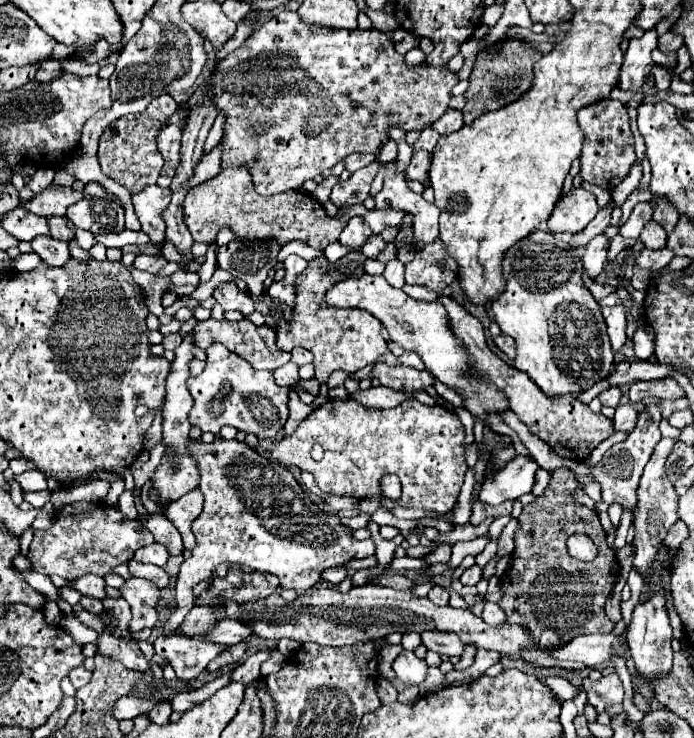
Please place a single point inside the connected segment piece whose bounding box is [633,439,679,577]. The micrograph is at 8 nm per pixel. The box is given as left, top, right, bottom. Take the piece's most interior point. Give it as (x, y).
(656, 510)

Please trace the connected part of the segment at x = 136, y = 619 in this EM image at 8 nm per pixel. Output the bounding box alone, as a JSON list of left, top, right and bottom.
[119,577,161,631]

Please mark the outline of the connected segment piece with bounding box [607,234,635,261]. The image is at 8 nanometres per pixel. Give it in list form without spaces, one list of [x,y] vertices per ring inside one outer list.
[[[621,234],[615,235],[610,240],[611,249],[608,249],[607,260],[613,261],[623,249],[627,246],[633,246],[634,243],[635,241],[633,239],[624,238]]]

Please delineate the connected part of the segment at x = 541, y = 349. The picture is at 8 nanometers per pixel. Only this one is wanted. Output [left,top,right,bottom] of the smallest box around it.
[489,231,613,395]

